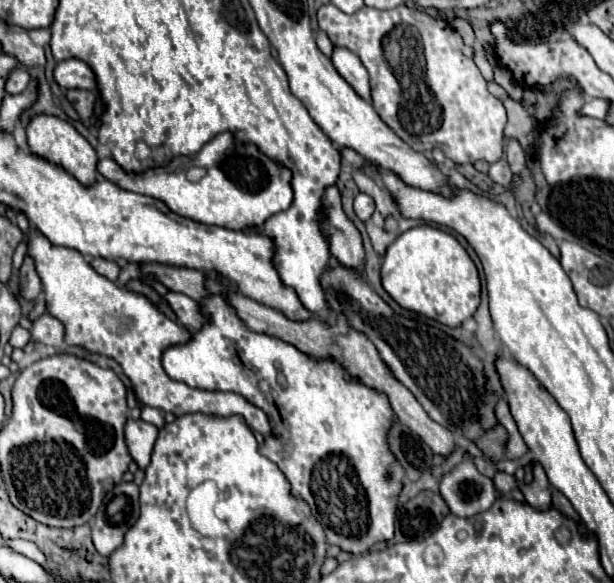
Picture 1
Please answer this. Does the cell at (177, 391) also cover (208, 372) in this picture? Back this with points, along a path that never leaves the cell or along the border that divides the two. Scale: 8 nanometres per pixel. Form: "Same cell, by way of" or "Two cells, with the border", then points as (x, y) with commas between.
Two cells, with the border (164, 353), (162, 364), (170, 378), (178, 382), (184, 382), (184, 384), (194, 388), (201, 388), (202, 390), (232, 391), (241, 395)

